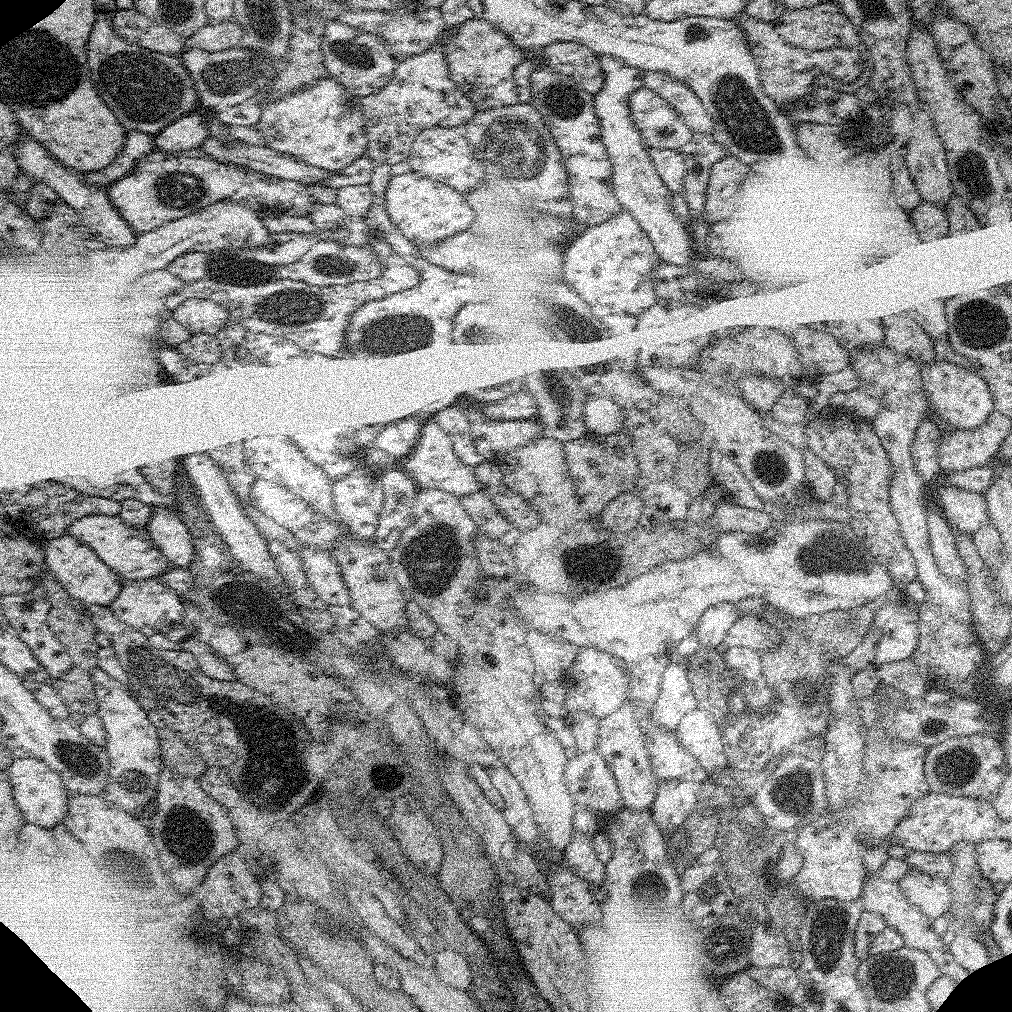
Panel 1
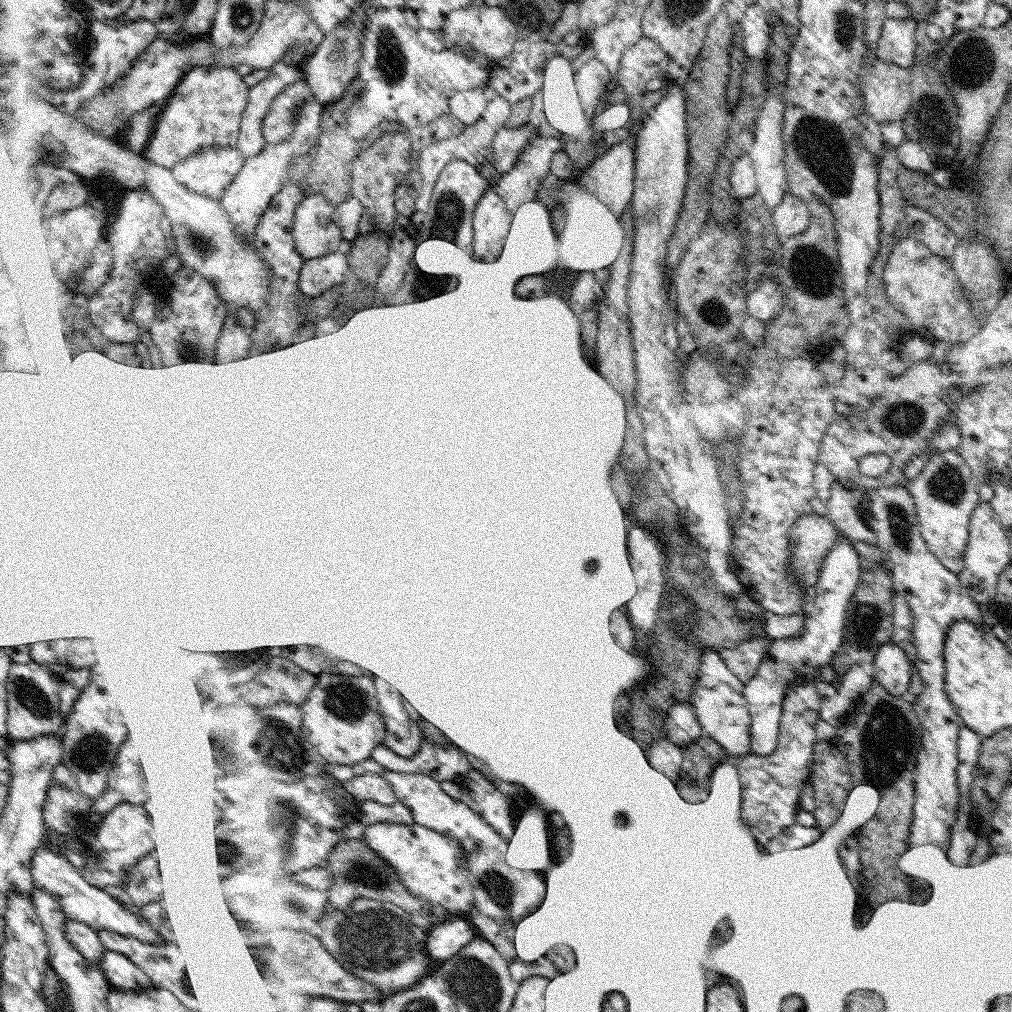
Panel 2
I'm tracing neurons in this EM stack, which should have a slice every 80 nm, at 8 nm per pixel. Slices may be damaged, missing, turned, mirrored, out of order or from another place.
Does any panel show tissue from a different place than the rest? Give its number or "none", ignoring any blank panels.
none

